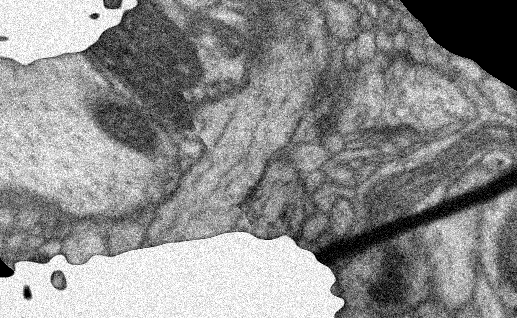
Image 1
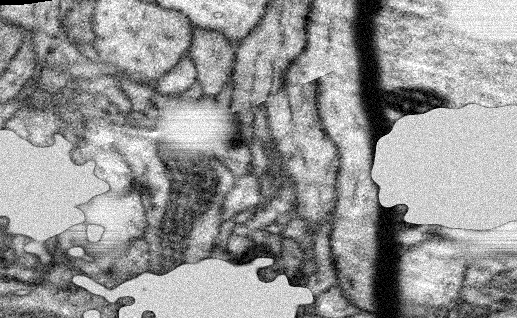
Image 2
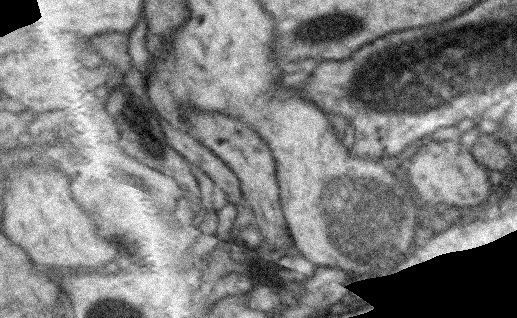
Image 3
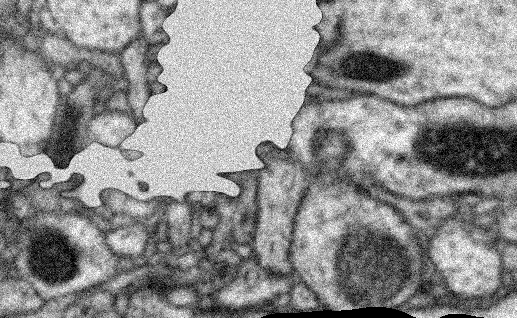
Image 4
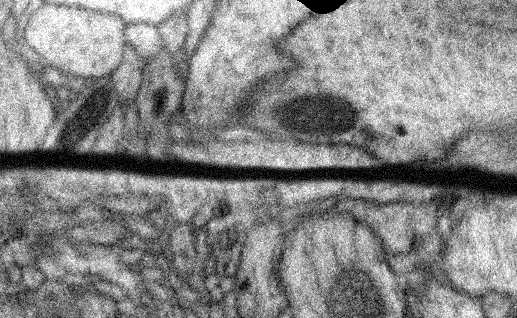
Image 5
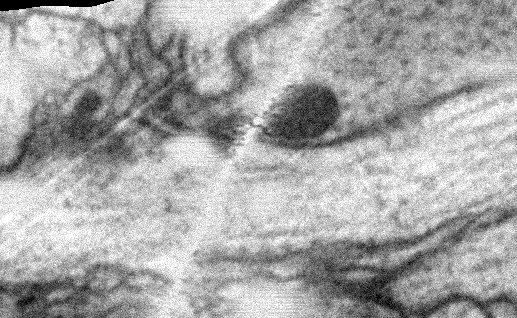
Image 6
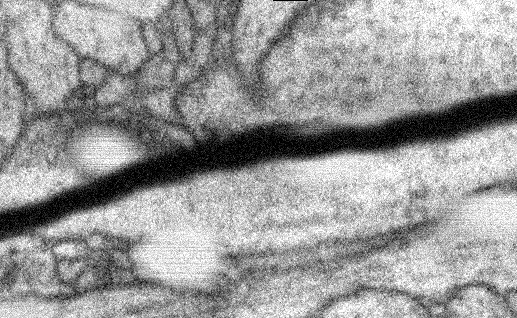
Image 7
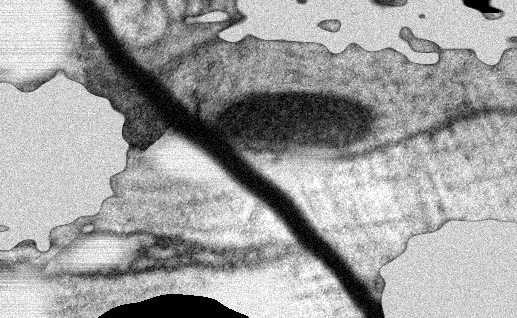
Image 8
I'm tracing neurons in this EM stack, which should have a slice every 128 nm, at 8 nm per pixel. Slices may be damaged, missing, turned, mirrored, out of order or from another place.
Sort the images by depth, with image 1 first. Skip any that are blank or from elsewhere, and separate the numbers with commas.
1, 2, 3, 4, 5, 6, 7, 8

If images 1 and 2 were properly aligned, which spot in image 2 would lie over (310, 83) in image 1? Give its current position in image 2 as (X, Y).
(352, 239)

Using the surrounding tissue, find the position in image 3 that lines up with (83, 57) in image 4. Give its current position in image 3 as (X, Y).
(44, 116)

